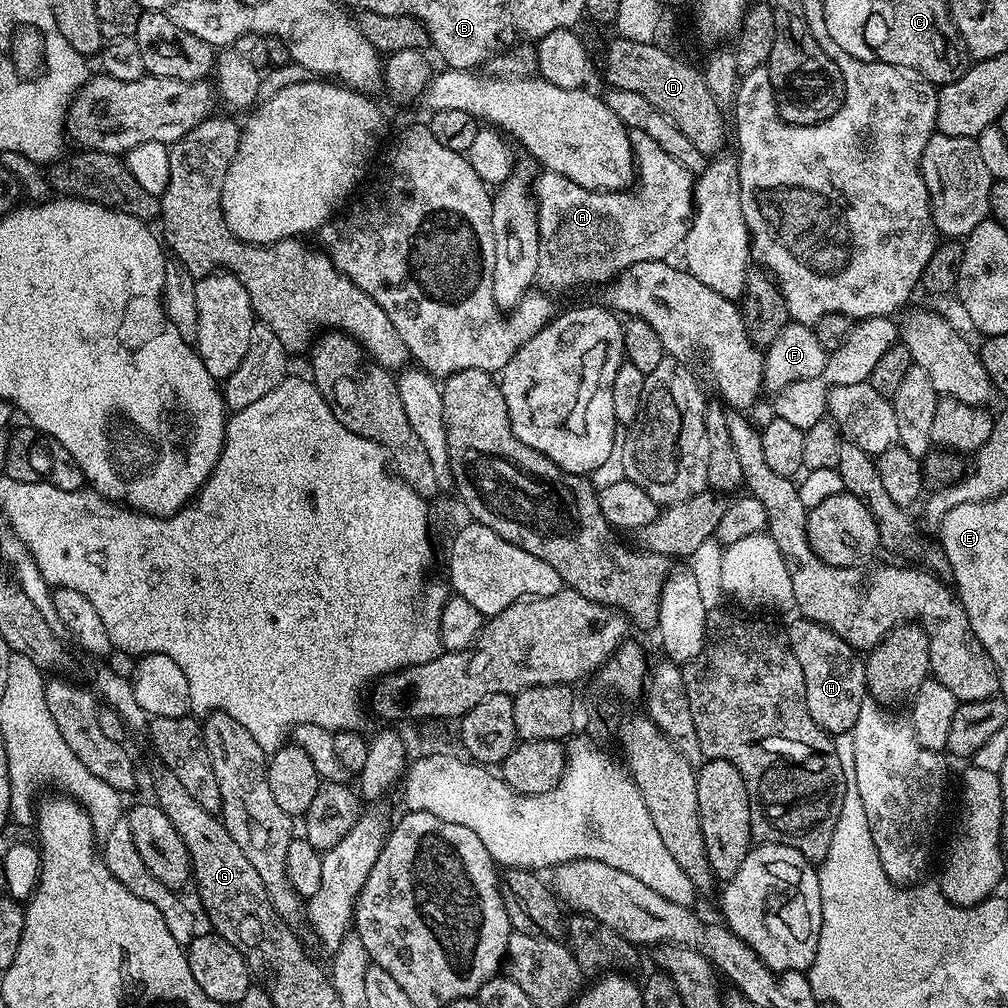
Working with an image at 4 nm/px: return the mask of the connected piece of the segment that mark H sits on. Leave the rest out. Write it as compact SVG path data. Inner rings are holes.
M796 618L786 628L786 635L788 645L794 650L794 658L798 658L798 666L802 666L810 718L814 718L816 725L829 734L851 733L858 722L858 710L862 710L862 702L868 691L861 653L842 642L842 638L834 634L834 630L813 620Z

